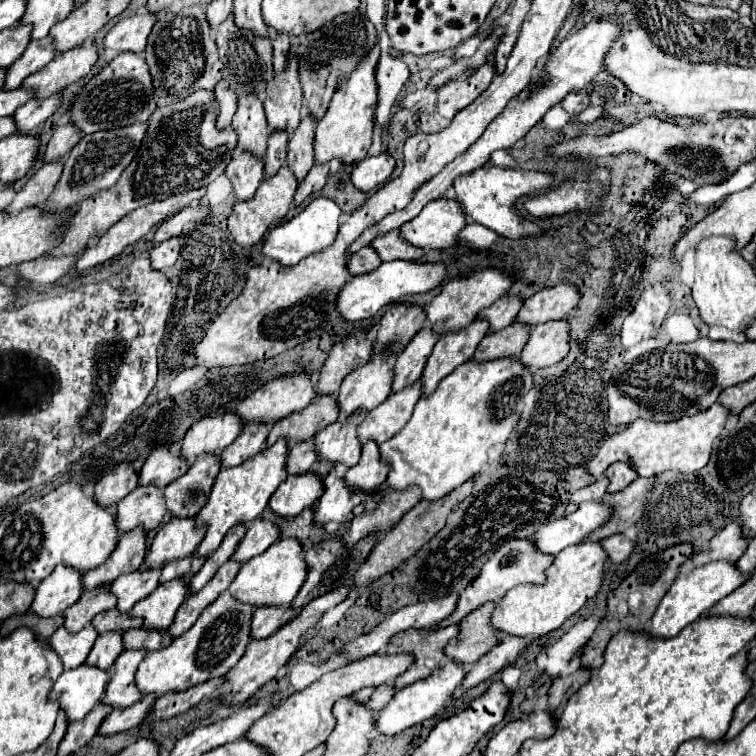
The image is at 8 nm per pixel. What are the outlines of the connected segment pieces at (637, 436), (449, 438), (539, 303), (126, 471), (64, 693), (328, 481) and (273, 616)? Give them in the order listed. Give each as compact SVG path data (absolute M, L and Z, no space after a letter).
M715 402L709 410L683 416L673 422L651 422L651 420L635 420L629 428L609 436L597 456L587 464L593 476L603 474L613 462L625 460L635 466L639 476L657 476L667 470L681 470L685 474L701 470L711 454L713 442L723 434L727 420L731 418L731 410L723 404Z
M499 358L491 362L473 362L457 366L449 376L441 380L437 392L421 398L413 410L411 420L387 442L379 446L381 462L389 466L385 490L405 490L419 486L425 500L439 500L451 490L471 480L487 464L487 452L495 444L505 444L517 426L523 412L523 396L531 390L531 372L517 358Z
M573 286L545 288L527 298L513 322L537 326L551 320L563 320L579 302L579 292Z
M119 464L119 468L111 470L107 476L103 476L95 486L95 504L101 508L111 508L119 500L127 496L127 492L133 492L137 488L137 472L131 464Z
M81 664L79 668L67 670L57 678L49 700L61 704L67 722L79 722L101 700L107 680L109 672Z
M331 470L323 480L323 494L315 504L313 524L325 528L329 522L345 522L345 516L353 512L353 508L361 502L361 492L351 492L343 484L343 478Z
M257 608L251 618L251 640L263 640L271 636L283 622L291 620L295 612L291 608Z

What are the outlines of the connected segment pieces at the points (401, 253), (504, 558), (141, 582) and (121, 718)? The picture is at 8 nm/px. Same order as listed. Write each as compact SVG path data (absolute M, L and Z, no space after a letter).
M391 230L383 236L377 236L371 246L379 252L381 260L419 260L425 252L423 248L417 248L413 244L409 244L407 240L403 240L399 230Z
M513 538L507 540L489 560L487 564L483 564L479 576L465 588L465 592L459 596L459 604L453 612L451 618L443 620L439 626L449 626L449 624L459 624L469 612L473 612L475 608L479 608L485 602L495 602L497 598L503 598L505 592L509 592L511 588L519 586L519 584L527 584L527 582L535 582L541 584L547 580L545 570L553 564L553 556L551 554L543 554L535 548L535 540L531 538Z
M141 568L139 572L119 576L119 580L109 586L111 594L117 596L117 610L127 614L139 600L147 598L159 586L159 572L161 570L147 572L147 568Z
M143 696L135 708L115 708L99 726L99 736L115 736L119 732L135 728L151 710L151 704L155 702L155 696Z

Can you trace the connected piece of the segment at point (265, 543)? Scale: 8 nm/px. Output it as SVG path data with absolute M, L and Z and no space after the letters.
M259 518L259 520L255 520L255 524L251 524L245 538L239 542L237 550L233 552L231 560L237 564L245 564L253 556L263 554L277 538L279 538L279 528L273 522Z

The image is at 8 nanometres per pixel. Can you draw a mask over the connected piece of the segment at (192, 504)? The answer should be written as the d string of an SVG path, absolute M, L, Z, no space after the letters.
M203 456L203 460L195 460L181 478L165 488L167 510L177 518L195 518L209 498L219 470L219 456Z

